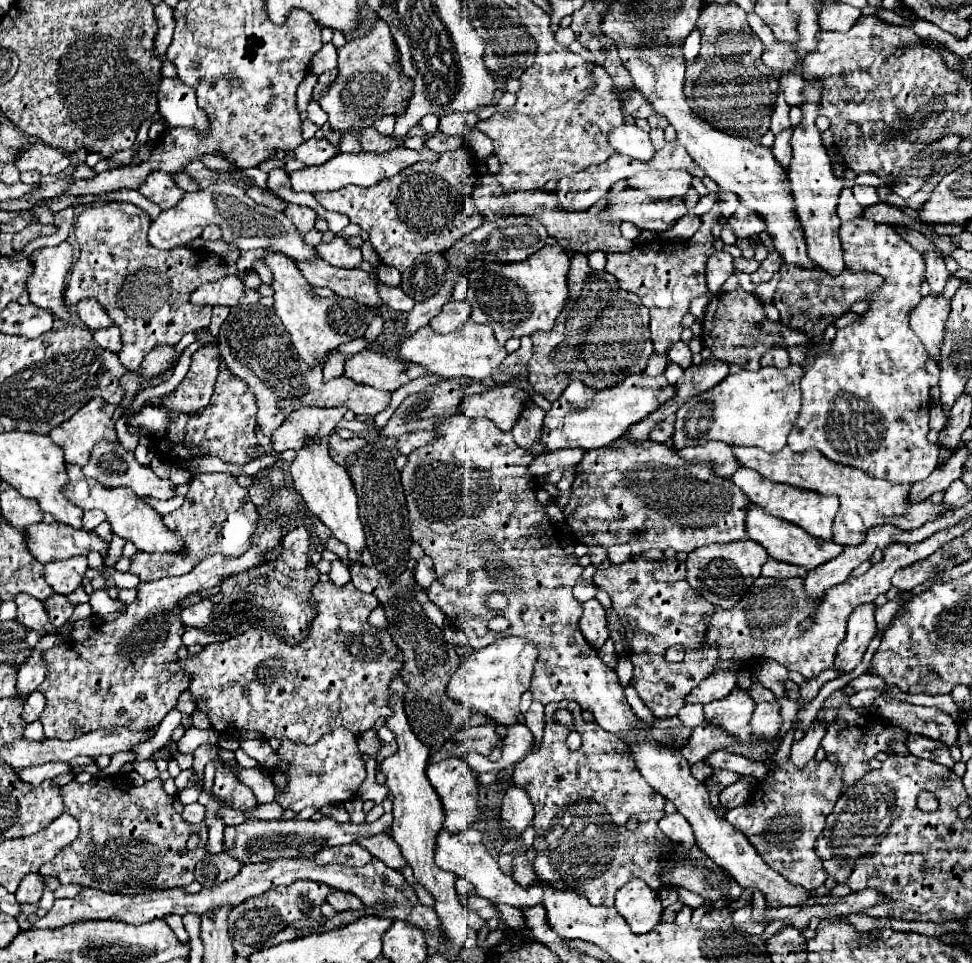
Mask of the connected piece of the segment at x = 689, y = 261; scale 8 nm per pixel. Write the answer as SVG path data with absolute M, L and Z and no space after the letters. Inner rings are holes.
M721 201L715 207L701 215L701 229L687 241L655 241L635 245L629 253L607 253L607 271L619 279L619 287L633 291L639 295L641 303L649 307L651 315L651 339L655 345L655 353L667 357L667 349L681 339L681 319L689 311L689 305L695 297L707 293L705 265L707 257L715 253L713 247L713 227L717 225Z

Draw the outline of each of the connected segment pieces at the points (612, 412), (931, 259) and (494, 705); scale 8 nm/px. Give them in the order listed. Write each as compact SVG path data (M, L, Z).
M639 373L625 379L617 387L603 391L591 391L581 383L571 383L563 391L563 395L551 403L551 409L543 419L539 443L545 447L545 451L565 447L579 447L589 451L597 447L607 447L613 441L617 441L633 423L641 421L645 415L655 411L661 403L665 403L673 395L675 387L671 387L663 375L647 377Z
M927 253L925 257L925 265L927 265L927 281L929 281L929 287L931 287L931 295L939 295L943 293L945 285L947 285L947 279L949 279L949 271L945 269L945 263L941 257L933 255L933 253Z
M519 637L499 639L483 649L477 649L461 659L459 669L451 675L451 681L447 683L447 695L453 701L467 705L471 713L483 713L493 721L511 727L517 723L517 715L521 713L519 699L529 689L533 663L537 659L535 651L537 649L529 639Z

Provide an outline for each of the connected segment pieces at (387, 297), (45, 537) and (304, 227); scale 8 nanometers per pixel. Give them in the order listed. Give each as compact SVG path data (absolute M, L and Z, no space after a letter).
M383 285L383 287L379 287L379 293L381 293L385 305L389 305L395 311L407 311L409 313L413 309L413 305L415 305L415 301L411 301L411 297L407 297L401 287Z
M57 521L49 525L31 525L31 529L23 529L23 535L27 539L29 553L41 563L87 555L89 551L105 551L105 543L97 537L95 531L71 529Z
M289 203L285 209L285 215L293 221L293 225L306 235L312 228L316 221L317 213L305 205L293 205Z

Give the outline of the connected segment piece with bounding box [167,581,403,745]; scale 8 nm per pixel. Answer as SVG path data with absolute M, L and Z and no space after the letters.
M327 581L327 583L317 583L317 585L313 587L313 601L317 601L317 617L315 617L315 621L311 623L311 629L309 629L307 637L305 637L299 645L295 645L295 647L287 645L287 643L285 643L281 637L277 637L275 631L271 631L271 629L249 629L249 631L245 631L245 633L241 633L241 635L237 635L237 637L231 637L231 639L227 639L227 641L209 643L209 645L203 647L201 653L191 655L191 657L187 657L187 659L173 661L173 663L167 665L167 671L171 671L171 673L183 671L183 673L187 673L187 675L191 677L191 679L189 679L189 691L191 691L191 695L193 695L193 699L195 699L195 705L197 705L199 711L203 711L203 713L209 717L211 727L213 727L221 737L235 739L235 741L245 741L245 739L263 739L263 741L267 741L267 739L271 739L271 737L275 737L275 739L283 739L283 737L285 737L285 739L291 739L293 743L313 745L313 743L319 741L321 735L331 733L331 731L337 729L337 727L347 727L349 731L353 731L355 735L359 735L359 733L365 733L365 731L373 729L373 725L375 725L375 721L377 721L379 717L389 717L389 715L391 715L391 709L387 707L387 699L389 699L389 681L401 671L403 657L401 657L401 649L393 643L393 639L391 639L389 633L383 633L383 631L379 633L379 631L375 631L375 629L367 623L369 613L379 605L377 597L371 595L371 593L363 593L363 591L355 589L351 581L349 581L347 585L343 585L343 587L337 587L335 583Z

